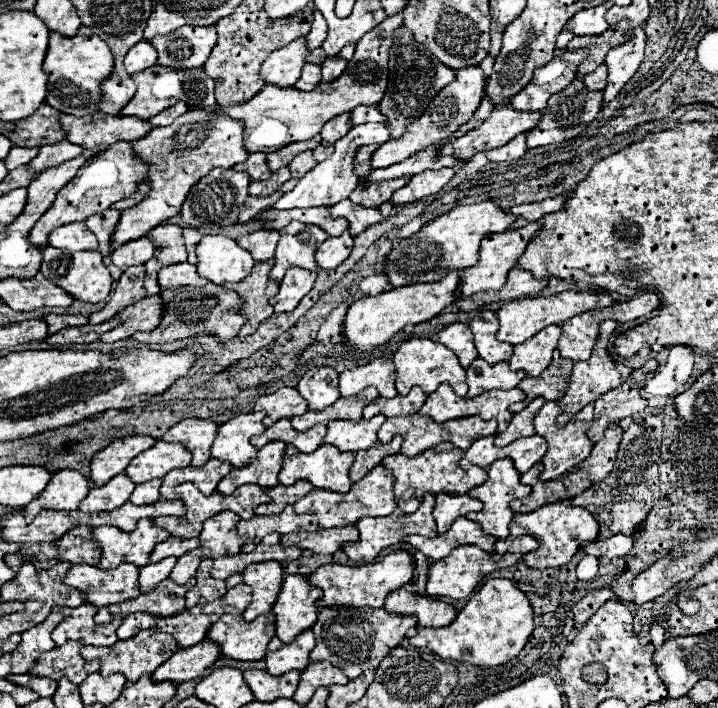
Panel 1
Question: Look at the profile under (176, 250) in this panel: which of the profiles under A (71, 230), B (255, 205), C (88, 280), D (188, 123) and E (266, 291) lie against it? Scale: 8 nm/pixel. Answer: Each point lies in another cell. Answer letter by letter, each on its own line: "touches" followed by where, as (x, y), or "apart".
A: apart
B: apart
C: apart
D: touches (154, 227)
E: apart

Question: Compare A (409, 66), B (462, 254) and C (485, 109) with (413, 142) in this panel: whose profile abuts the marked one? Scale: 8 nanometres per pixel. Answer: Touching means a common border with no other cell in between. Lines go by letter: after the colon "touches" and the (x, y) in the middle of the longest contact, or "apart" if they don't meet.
A: touches (426, 108)
B: apart
C: touches (470, 118)

